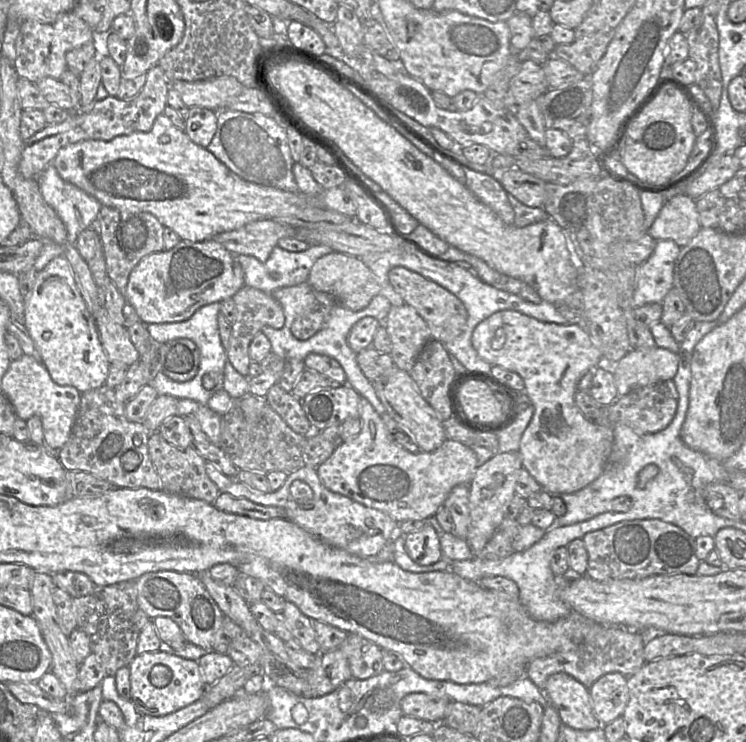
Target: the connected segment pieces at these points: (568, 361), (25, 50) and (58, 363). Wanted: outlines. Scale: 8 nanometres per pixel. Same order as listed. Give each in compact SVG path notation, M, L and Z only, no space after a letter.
M513 310L498 311L482 320L472 331L471 344L478 356L491 366L517 373L524 381L525 394L534 408L525 429L518 453L522 468L552 496L577 492L595 481L604 471L610 457L614 434L612 425L602 426L586 418L574 401L578 382L601 360L601 352L593 345L581 323L556 324L542 322Z
M72 12L62 14L52 23L25 20L16 38L13 67L18 77L34 83L46 77L59 79L68 68L79 76L91 59L100 58L91 42L93 37L87 23Z
M64 255L55 257L43 271L36 274L25 306L24 326L35 344L39 360L56 384L73 386L81 393L105 385L111 362Z

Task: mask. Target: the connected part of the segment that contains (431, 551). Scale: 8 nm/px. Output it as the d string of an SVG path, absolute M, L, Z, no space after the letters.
M426 524L419 531L404 536L406 553L419 565L434 564L442 558L439 537L435 528Z

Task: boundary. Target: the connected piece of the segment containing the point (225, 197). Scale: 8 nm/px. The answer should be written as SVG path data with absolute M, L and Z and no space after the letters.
M161 114L155 120L152 128L148 132L135 132L128 135L118 136L111 140L83 140L74 144L67 145L61 148L51 164L59 174L59 176L66 182L69 182L79 189L83 190L90 196L94 197L102 206L115 208L121 212L139 213L148 212L154 215L158 221L165 227L173 230L181 240L188 240L191 242L202 242L211 239L214 235L239 229L251 222L260 220L273 220L281 214L288 214L299 209L305 208L326 208L346 215L350 218L355 218L357 213L357 204L353 198L345 191L342 186L324 190L318 197L308 197L300 192L292 193L278 190L271 187L260 186L254 183L247 182L230 171L221 161L219 161L206 148L196 145L190 140L187 134L175 127L171 120Z

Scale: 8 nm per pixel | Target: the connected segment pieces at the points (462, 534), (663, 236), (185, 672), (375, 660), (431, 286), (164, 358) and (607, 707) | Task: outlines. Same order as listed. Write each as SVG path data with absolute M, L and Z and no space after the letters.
M469 485L455 486L436 514L436 519L448 533L466 540L470 525Z
M684 194L669 198L646 232L656 241L671 240L685 246L702 228L695 201Z
M167 651L137 654L128 667L130 701L139 712L150 716L164 716L196 702L201 698L206 687L197 661Z
M348 634L339 648L348 659L353 679L367 679L385 671L382 649L366 638Z
M403 267L392 268L388 273L388 282L404 303L413 307L425 321L433 340L445 344L462 334L467 322L467 311L463 303L452 293Z
M177 338L160 345L160 372L176 382L187 382L198 373L200 350L192 340Z
M619 672L602 675L590 687L593 712L601 725L621 717L629 700L627 676Z

